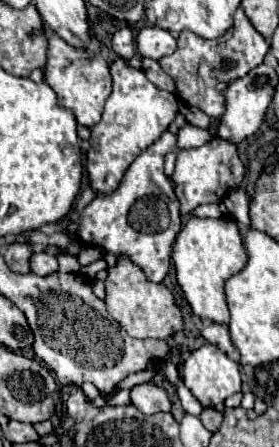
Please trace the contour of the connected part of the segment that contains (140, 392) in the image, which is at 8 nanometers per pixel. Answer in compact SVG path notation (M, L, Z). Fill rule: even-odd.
M153 382L133 386L131 388L131 404L137 406L145 414L157 414L157 412L171 410L171 400L169 400L167 392Z

